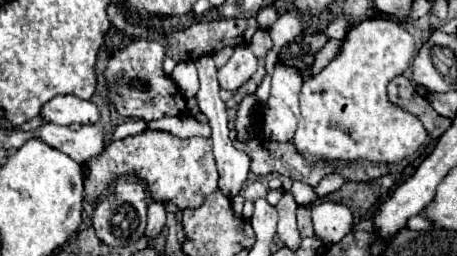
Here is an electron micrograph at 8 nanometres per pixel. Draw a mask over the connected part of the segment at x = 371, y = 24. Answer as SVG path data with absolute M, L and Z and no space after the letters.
M369 18L353 26L343 38L339 54L317 76L311 76L303 82L299 94L301 120L293 136L299 154L303 154L303 158L307 160L369 160L369 162L399 162L411 156L425 142L427 132L415 116L403 112L401 108L395 108L387 100L387 84L391 78L403 74L403 70L409 68L413 50L415 50L413 36L393 20Z

